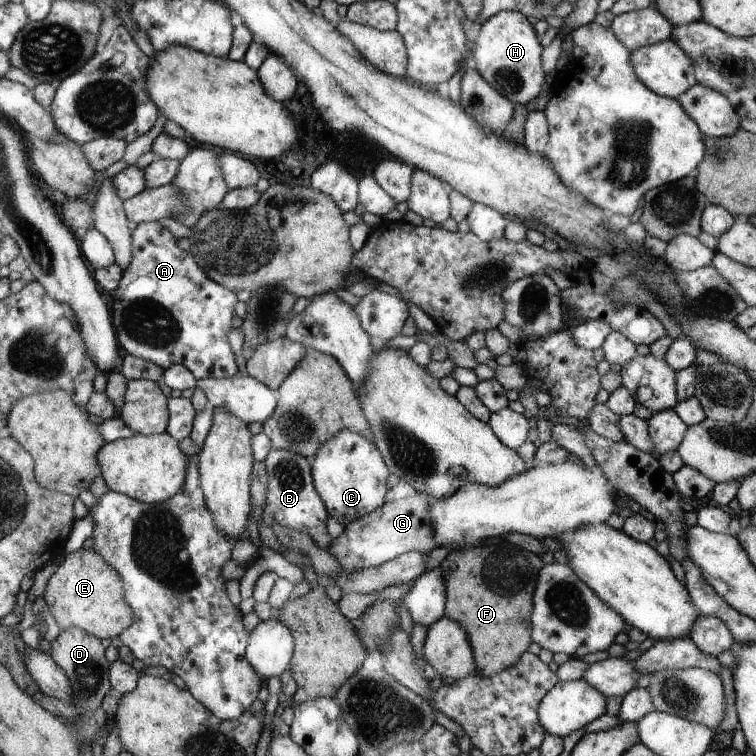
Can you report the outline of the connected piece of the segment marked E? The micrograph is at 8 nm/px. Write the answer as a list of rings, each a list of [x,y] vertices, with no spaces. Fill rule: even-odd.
[[[82,548],[60,559],[58,569],[47,580],[43,597],[61,630],[74,626],[106,640],[119,636],[134,622],[132,610],[127,604],[123,578],[93,548]]]

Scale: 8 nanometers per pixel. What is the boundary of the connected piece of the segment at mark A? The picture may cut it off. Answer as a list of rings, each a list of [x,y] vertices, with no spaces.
[[[158,221],[141,222],[137,224],[134,231],[131,232],[130,238],[132,238],[132,262],[130,266],[123,270],[122,278],[118,286],[113,291],[111,297],[112,301],[112,316],[114,317],[114,325],[116,332],[119,333],[120,348],[124,348],[124,352],[129,355],[148,360],[160,366],[162,370],[170,368],[174,364],[185,365],[192,371],[194,378],[200,380],[202,378],[216,378],[225,379],[234,376],[235,372],[238,372],[238,366],[236,366],[236,358],[234,358],[234,350],[228,342],[228,332],[232,330],[232,324],[234,324],[234,318],[238,318],[236,315],[236,304],[238,304],[238,298],[236,294],[232,292],[232,289],[218,284],[215,280],[212,280],[203,267],[190,253],[187,253],[177,245],[177,239],[168,229]]]

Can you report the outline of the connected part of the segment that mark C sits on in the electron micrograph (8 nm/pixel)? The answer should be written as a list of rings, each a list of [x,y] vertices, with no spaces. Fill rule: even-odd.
[[[352,430],[339,432],[328,440],[311,460],[311,476],[316,476],[315,488],[320,488],[320,496],[328,500],[328,512],[332,512],[332,518],[338,520],[344,528],[386,504],[386,480],[390,473],[376,445]]]

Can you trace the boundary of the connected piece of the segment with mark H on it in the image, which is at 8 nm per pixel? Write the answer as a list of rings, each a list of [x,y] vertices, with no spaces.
[[[500,11],[485,20],[481,23],[471,58],[480,76],[515,105],[526,105],[534,100],[544,84],[544,72],[540,64],[542,46],[526,17],[518,11]]]

